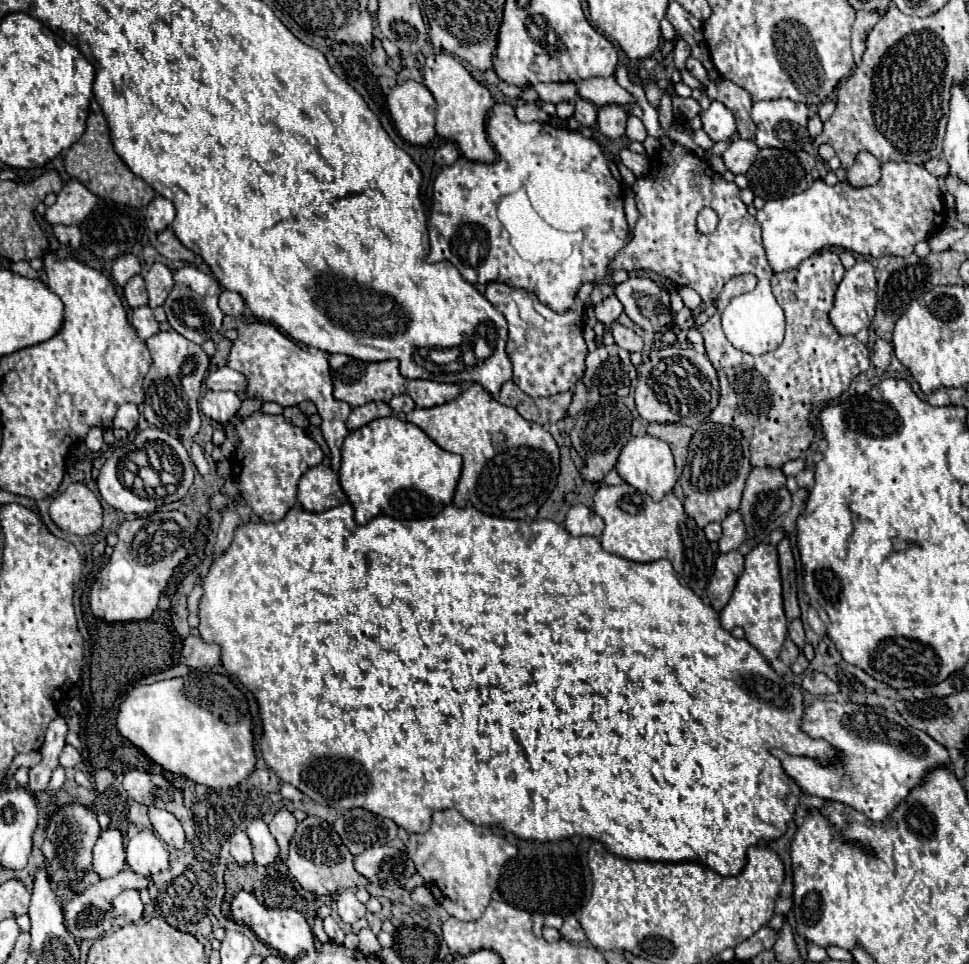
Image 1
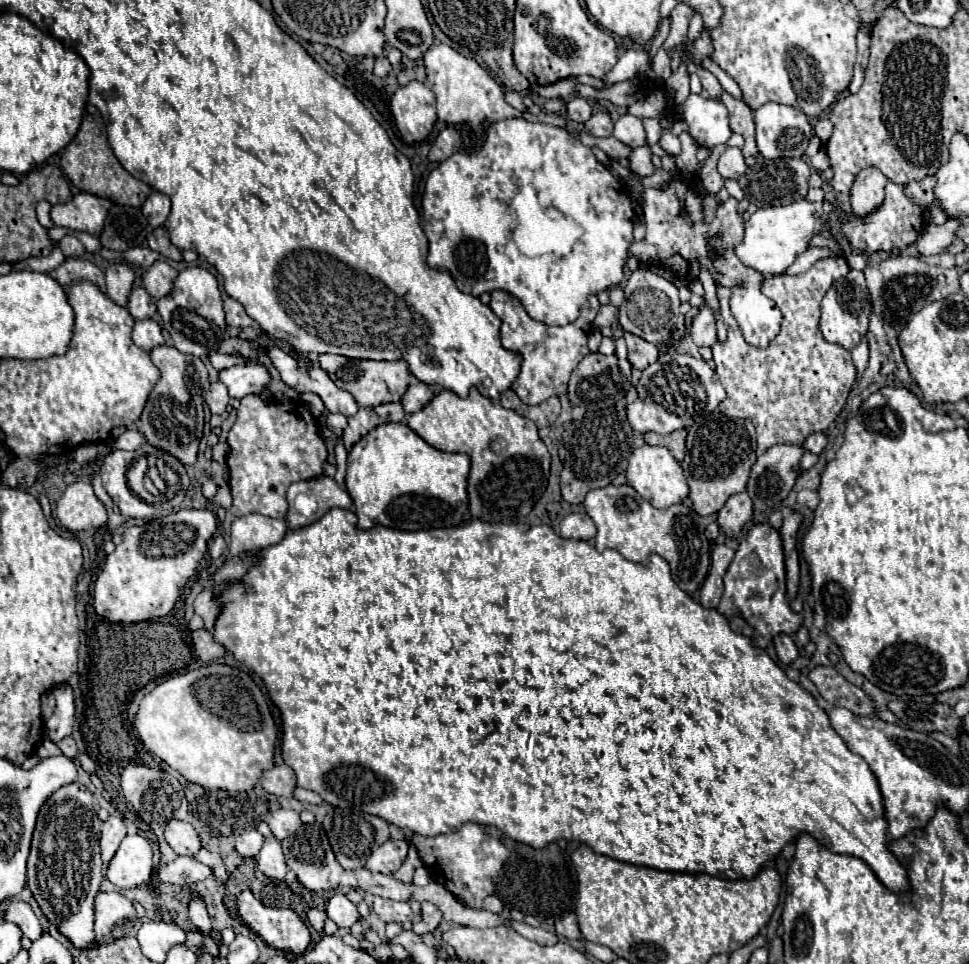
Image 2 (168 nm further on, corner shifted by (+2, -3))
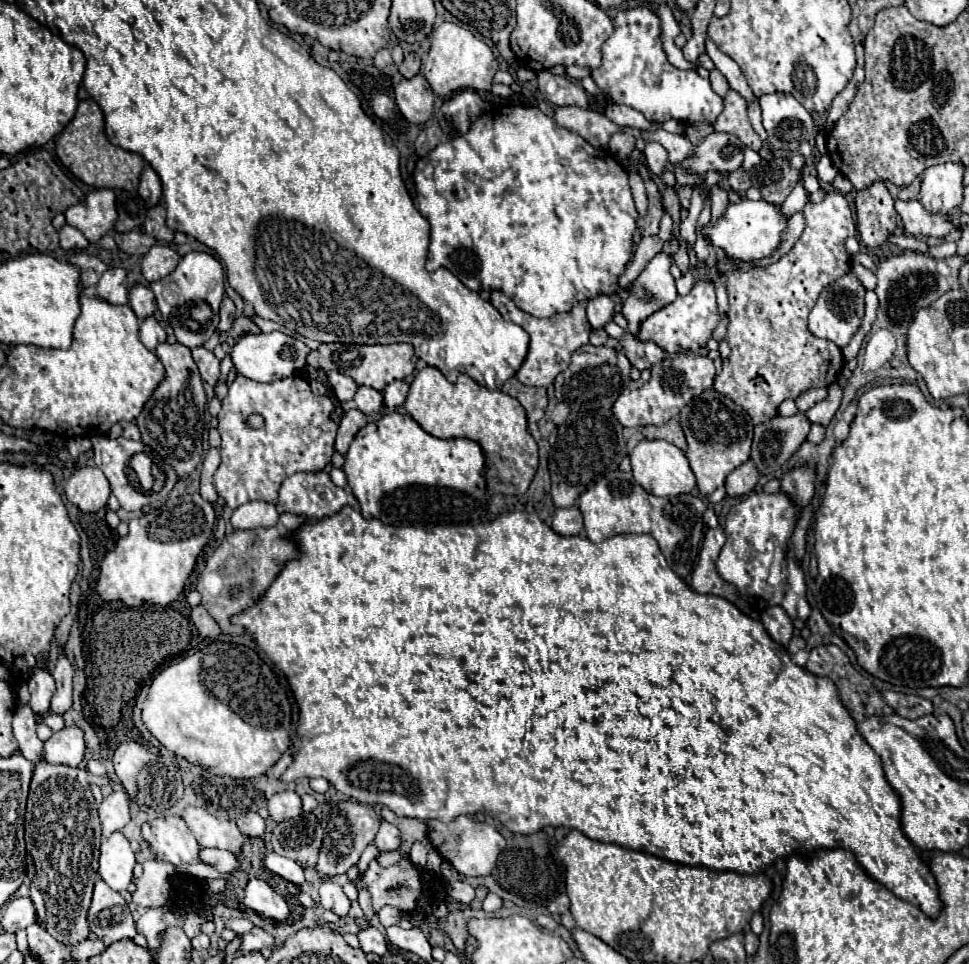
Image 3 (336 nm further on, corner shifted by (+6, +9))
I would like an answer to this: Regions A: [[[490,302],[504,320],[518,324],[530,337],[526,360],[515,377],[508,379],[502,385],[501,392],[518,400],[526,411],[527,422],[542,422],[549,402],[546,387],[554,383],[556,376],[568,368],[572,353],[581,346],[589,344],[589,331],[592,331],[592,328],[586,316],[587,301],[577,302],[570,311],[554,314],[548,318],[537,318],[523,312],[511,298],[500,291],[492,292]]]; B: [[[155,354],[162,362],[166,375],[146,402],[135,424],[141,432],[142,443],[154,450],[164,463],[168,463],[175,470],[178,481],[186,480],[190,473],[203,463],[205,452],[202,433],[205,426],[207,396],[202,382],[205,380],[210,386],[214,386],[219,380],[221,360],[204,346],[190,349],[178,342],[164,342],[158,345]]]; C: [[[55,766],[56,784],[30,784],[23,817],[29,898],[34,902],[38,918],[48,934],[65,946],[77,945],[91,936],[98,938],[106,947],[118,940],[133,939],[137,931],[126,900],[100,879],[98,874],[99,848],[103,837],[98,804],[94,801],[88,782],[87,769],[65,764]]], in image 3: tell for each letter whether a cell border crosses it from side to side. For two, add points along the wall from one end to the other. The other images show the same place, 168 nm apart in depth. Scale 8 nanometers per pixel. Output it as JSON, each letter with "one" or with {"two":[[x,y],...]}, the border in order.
{"A":{"two":[[515,377],[525,384],[545,387]]},"B":{"two":[[191,349],[190,355],[199,376],[203,380]]},"C":{"two":[[98,876],[94,881],[86,915],[90,936]]}}

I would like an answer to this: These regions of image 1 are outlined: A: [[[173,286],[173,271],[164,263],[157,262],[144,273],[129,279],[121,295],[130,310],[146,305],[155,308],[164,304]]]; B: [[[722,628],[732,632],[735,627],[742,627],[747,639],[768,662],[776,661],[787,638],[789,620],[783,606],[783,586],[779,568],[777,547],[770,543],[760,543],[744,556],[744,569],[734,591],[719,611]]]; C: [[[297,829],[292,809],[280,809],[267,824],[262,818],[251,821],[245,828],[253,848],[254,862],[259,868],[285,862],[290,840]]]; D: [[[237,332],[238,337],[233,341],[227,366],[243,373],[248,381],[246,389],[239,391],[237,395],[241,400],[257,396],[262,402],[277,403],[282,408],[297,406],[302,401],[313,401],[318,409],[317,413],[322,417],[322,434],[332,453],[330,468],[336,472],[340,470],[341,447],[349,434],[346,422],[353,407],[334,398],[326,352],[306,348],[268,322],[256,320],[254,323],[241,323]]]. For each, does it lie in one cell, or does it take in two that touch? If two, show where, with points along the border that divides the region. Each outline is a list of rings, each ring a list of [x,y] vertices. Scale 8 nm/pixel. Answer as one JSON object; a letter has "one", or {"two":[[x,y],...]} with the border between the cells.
{"A":{"two":[[142,274],[146,289],[148,304]]},"B":"one","C":{"two":[[269,824],[268,830],[279,849],[278,861]]},"D":"one"}

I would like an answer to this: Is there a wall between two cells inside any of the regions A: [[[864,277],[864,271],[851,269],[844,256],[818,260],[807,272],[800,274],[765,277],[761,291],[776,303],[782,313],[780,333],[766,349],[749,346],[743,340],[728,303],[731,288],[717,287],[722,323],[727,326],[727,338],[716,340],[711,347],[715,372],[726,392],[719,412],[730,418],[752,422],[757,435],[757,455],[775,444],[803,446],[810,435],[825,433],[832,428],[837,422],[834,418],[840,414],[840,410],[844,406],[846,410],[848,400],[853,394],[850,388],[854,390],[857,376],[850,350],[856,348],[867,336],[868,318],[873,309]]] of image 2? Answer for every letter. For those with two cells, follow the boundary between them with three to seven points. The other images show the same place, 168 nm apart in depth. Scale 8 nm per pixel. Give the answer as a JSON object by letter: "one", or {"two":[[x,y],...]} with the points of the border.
{"A":{"two":[[851,269],[823,295],[819,318],[819,329],[823,337],[849,350]]}}

